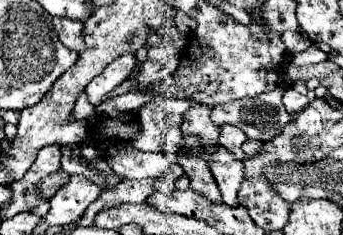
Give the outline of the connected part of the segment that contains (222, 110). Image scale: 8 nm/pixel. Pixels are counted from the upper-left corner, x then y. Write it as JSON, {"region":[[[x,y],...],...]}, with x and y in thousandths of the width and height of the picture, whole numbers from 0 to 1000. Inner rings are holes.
{"region":[[[802,370],[755,413],[720,413],[673,438],[644,438],[615,464],[615,515],[627,532],[685,532],[720,591],[784,600],[808,574],[825,532],[843,523],[843,481],[825,455],[825,387]]]}

